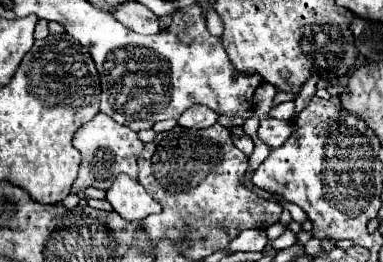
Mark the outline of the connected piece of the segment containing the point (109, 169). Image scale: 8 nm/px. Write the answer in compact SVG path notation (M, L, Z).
M99 112L93 120L89 120L87 124L83 124L75 136L73 136L73 146L81 152L81 164L79 164L79 174L77 180L73 184L73 194L77 194L79 190L85 190L85 186L97 186L107 190L109 184L113 184L113 180L117 178L117 174L125 172L131 178L137 176L137 158L143 150L143 142L139 140L139 136L125 128L123 124L117 124L113 118L105 116L103 112Z

